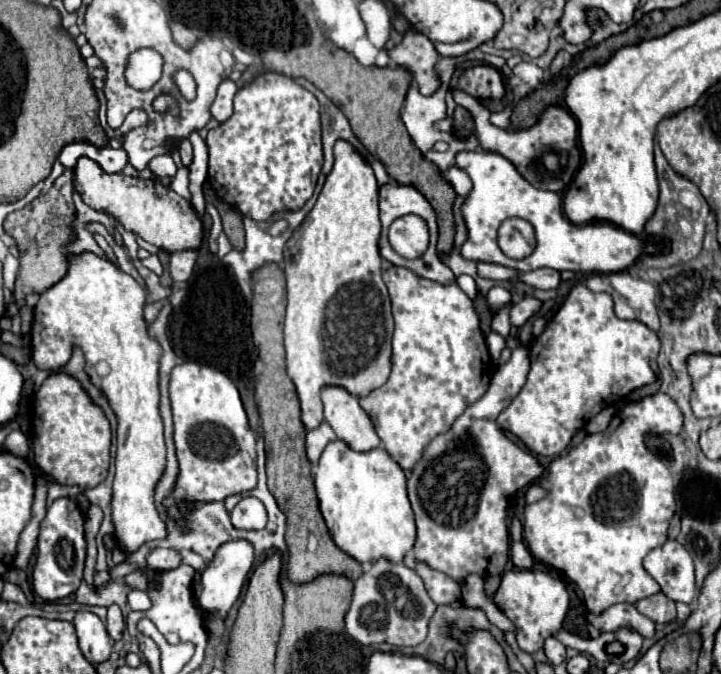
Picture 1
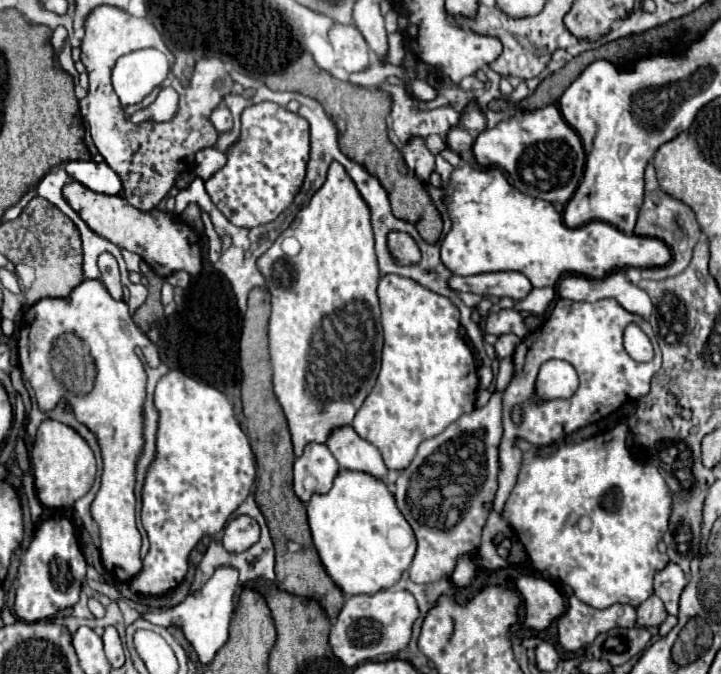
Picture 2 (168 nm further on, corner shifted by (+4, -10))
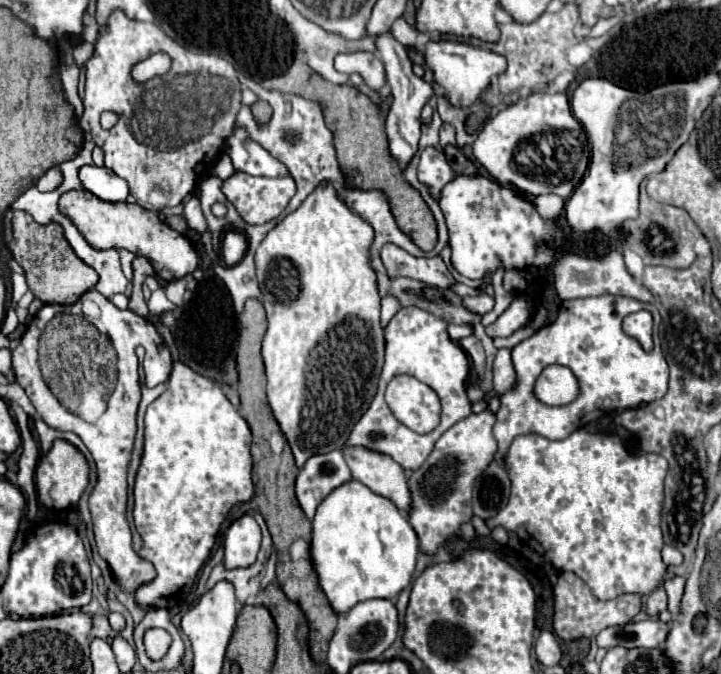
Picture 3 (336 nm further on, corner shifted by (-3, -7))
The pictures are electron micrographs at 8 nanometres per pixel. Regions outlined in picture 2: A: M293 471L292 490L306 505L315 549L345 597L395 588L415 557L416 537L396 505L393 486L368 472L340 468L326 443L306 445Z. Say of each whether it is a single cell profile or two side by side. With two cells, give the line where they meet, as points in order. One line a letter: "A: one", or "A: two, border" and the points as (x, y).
A: two, border (340, 468), (327, 491), (316, 492), (306, 505)

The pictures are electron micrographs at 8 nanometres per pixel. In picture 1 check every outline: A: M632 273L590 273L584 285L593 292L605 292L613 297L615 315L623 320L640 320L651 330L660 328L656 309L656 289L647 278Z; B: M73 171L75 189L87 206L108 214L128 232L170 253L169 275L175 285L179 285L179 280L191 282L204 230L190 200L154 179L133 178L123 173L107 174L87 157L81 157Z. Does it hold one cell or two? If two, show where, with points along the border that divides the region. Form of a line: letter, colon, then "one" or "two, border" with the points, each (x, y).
A: one
B: two, border (197, 250), (183, 249), (170, 253)

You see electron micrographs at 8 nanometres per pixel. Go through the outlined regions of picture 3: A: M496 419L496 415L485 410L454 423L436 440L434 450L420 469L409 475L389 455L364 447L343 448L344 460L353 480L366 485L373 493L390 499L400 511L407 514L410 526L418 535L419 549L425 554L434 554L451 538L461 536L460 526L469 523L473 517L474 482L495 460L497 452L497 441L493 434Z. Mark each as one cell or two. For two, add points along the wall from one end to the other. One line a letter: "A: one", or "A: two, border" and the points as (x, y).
A: two, border (408, 475), (406, 479), (411, 503), (410, 508), (405, 512)

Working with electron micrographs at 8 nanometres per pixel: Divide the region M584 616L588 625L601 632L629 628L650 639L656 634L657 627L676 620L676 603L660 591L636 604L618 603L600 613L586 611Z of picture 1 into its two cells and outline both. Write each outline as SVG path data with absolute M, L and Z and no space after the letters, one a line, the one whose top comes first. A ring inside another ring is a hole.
M657 592L647 598L638 600L635 604L641 614L650 618L657 627L676 620L676 603L671 598L665 596L663 592Z
M618 603L609 606L600 613L584 612L588 625L601 632L613 632L618 628L634 629L644 638L650 639L656 634L657 625L641 614L635 604Z

